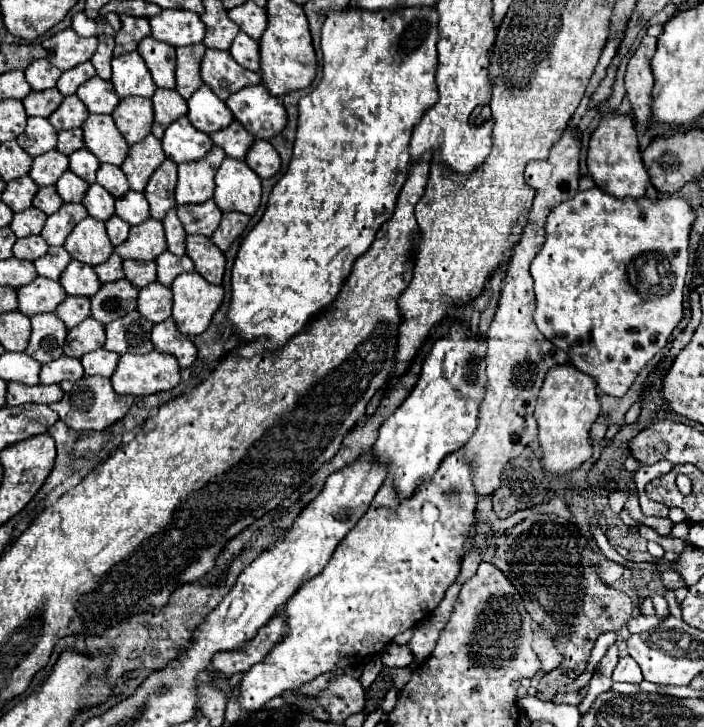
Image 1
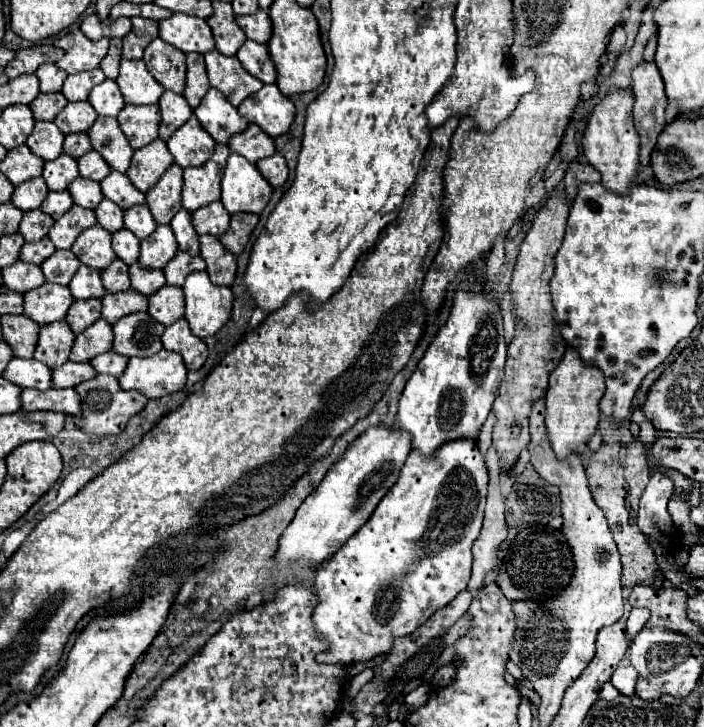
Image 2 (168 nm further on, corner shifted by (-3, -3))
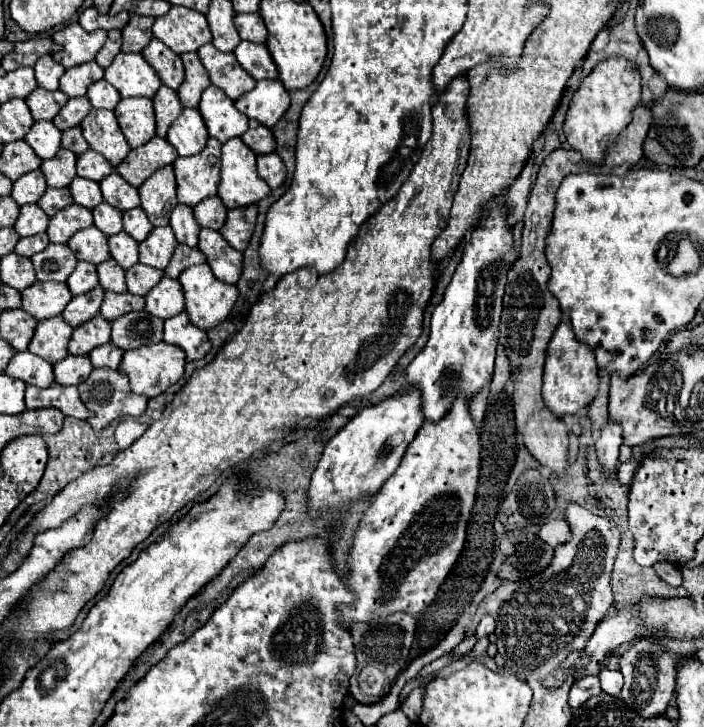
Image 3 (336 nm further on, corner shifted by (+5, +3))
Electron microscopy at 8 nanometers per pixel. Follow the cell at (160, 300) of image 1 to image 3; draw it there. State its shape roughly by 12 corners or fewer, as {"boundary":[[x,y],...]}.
{"boundary":[[163,280],[145,296],[145,310],[173,318],[185,308],[179,280]]}

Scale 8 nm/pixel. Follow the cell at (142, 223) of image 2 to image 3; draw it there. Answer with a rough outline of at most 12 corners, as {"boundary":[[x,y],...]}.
{"boundary":[[143,208],[123,212],[123,230],[143,242],[153,230]]}

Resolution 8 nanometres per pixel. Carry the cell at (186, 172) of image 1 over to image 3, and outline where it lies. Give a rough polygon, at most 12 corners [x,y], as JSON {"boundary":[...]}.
{"boundary":[[221,142],[177,158],[177,200],[195,206],[215,196]]}

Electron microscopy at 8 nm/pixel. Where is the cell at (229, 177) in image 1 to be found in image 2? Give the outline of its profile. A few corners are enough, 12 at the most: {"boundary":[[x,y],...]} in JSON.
{"boundary":[[231,154],[221,178],[229,214],[261,214],[271,184]]}

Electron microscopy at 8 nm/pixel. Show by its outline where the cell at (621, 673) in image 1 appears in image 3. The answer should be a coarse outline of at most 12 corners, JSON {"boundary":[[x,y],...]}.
{"boundary":[[617,670],[599,672],[601,690],[619,696],[623,674]]}

